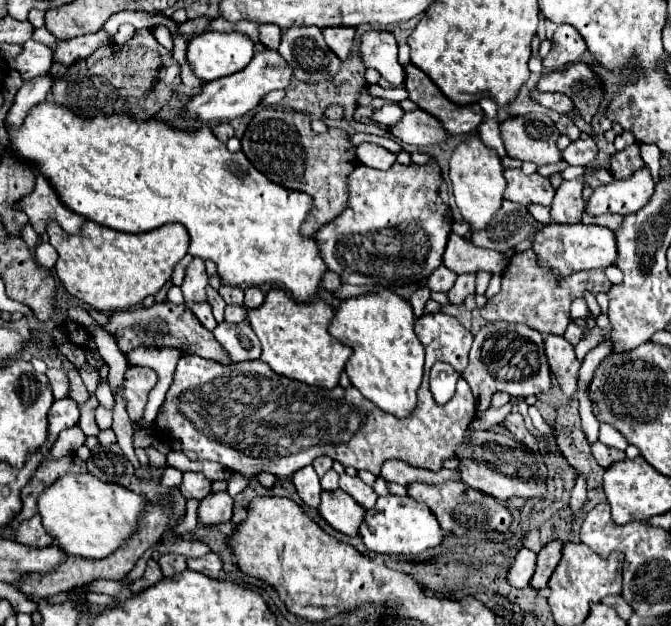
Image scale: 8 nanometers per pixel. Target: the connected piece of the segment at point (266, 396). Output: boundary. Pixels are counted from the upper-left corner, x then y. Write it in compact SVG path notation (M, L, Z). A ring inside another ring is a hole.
M444 312L416 318L414 330L426 348L426 366L416 410L406 418L386 414L354 386L326 390L280 376L260 360L226 366L194 354L182 354L170 396L166 396L158 412L156 430L180 440L190 460L214 460L250 478L264 470L278 478L288 478L318 456L330 456L342 466L368 470L376 476L380 476L382 464L392 458L436 472L464 440L464 432L476 416L476 404L468 382L460 378L452 400L438 406L428 388L430 366L438 360L450 360L450 366L462 374L474 336L454 316Z

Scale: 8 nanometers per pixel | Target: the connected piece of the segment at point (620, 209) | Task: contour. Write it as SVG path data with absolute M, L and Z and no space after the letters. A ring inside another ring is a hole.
M644 166L626 180L616 180L606 186L598 186L586 204L586 212L592 216L608 212L628 216L638 212L650 200L652 192L654 180L650 176L650 170Z

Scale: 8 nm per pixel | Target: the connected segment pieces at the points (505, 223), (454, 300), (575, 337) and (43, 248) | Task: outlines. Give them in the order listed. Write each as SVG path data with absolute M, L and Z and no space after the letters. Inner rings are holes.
M504 200L498 214L490 220L486 230L472 230L470 242L478 248L488 250L510 250L518 242L530 238L536 230L538 222L530 216L530 212L522 210L522 206Z
M460 274L458 280L456 280L456 284L446 292L450 304L454 304L454 306L462 306L464 300L472 294L474 280L476 280L476 274Z
M574 322L568 326L568 330L566 330L566 334L564 334L564 338L572 344L572 346L576 346L580 340L582 340L582 334L588 330L588 326L576 326Z
M38 244L38 248L36 248L36 260L44 266L44 268L48 268L48 270L52 270L54 268L54 264L56 264L56 250L50 246L50 244Z

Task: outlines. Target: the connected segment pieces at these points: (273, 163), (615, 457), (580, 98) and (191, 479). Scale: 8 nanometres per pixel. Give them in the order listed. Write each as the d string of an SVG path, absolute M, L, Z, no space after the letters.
M268 106L258 110L250 120L242 136L242 144L246 158L268 180L312 196L314 206L302 224L302 234L312 236L314 230L336 218L346 208L346 176L356 166L352 162L358 162L356 146L348 142L346 130L330 128L326 134L316 134L306 114L294 110L276 110Z
M594 442L594 444L592 444L592 454L594 454L596 462L598 462L602 468L608 468L610 464L626 458L626 454L624 454L622 450L614 450L614 448L610 448L610 446L602 444L602 442Z
M574 62L566 70L542 74L542 78L538 80L538 90L566 94L588 124L598 114L598 108L604 100L602 80L586 62Z
M184 472L180 492L186 500L190 500L190 498L202 500L210 494L210 486L212 486L212 480L208 480L202 472Z

